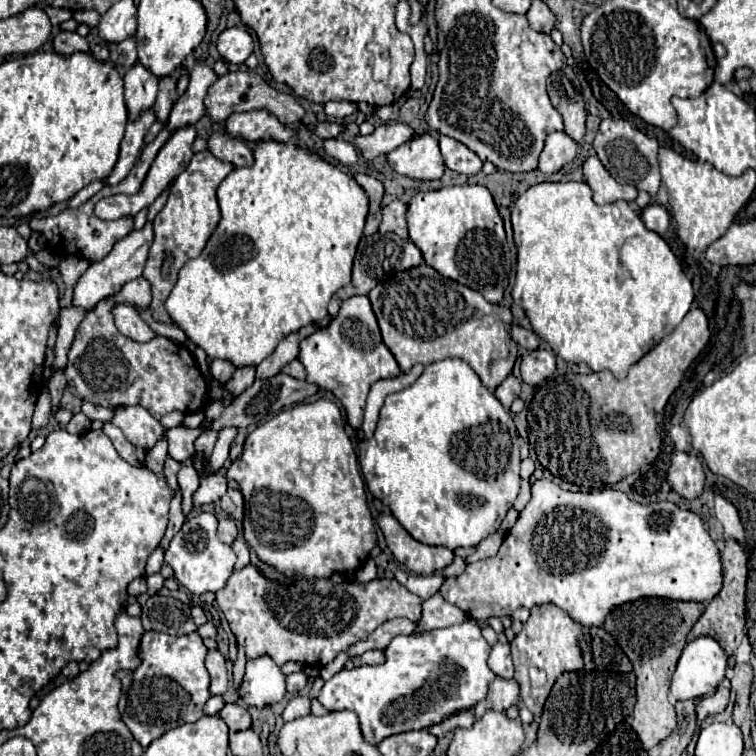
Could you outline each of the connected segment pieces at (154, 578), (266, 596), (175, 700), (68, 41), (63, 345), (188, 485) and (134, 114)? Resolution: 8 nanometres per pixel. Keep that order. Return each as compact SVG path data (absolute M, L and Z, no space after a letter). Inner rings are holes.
M155 573L155 575L151 575L151 577L147 577L147 585L149 585L149 591L146 591L143 595L140 595L137 599L137 601L143 605L145 603L145 599L148 597L153 596L153 593L157 593L161 587L163 587L163 577L159 575L159 573Z
M247 565L233 573L225 589L217 593L217 605L229 621L237 643L245 647L247 657L269 653L277 665L297 661L309 667L329 665L337 653L365 639L385 621L397 617L419 621L421 617L421 599L395 579L333 583L331 579L303 577L281 583L267 579L255 565Z
M147 631L141 639L141 665L135 671L119 671L123 683L119 711L123 723L143 749L163 733L183 723L195 723L203 717L203 705L211 697L209 673L203 665L207 647L197 633L173 637L159 631Z
M59 31L53 39L53 47L57 53L63 53L63 55L71 55L77 51L89 51L87 39L81 37L79 33L71 33L71 31Z
M77 307L61 309L53 369L65 369L65 365L67 365L67 353L69 353L69 347L71 347L71 343L75 339L75 331L77 331L83 315L85 315L85 311L77 309Z
M189 459L181 463L181 469L179 469L179 473L177 473L177 479L179 479L181 495L183 495L183 501L181 501L183 515L187 517L187 515L193 511L193 493L195 493L197 487L199 487L199 473L193 469L193 465L191 465Z
M135 65L123 77L125 81L125 103L129 109L129 119L135 121L143 111L153 109L157 97L157 77L149 73L143 65Z

